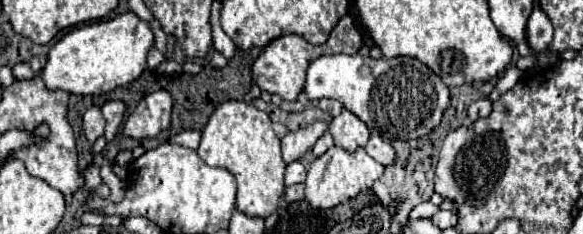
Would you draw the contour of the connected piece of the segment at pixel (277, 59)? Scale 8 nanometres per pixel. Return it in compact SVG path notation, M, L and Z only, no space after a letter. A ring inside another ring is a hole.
M282 35L278 39L272 39L266 45L266 49L262 51L262 55L258 55L258 59L254 59L252 79L256 81L256 85L262 91L278 93L282 99L294 101L294 99L298 99L298 95L304 89L308 63L320 55L322 55L322 47L308 43L300 35Z

